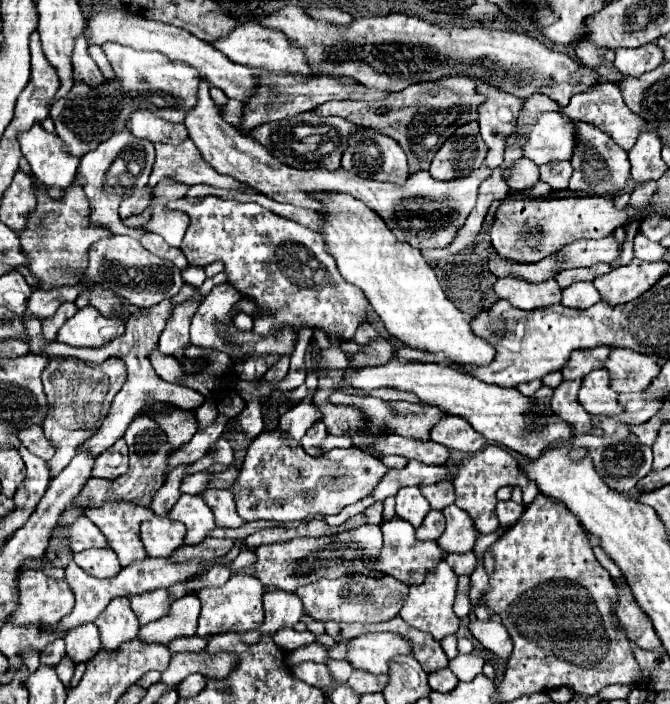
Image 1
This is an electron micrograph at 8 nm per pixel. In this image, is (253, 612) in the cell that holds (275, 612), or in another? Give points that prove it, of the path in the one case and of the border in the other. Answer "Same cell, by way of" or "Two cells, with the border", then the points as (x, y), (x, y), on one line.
Two cells, with the border (241, 633), (257, 630), (262, 625), (262, 622), (264, 622), (265, 612), (263, 607), (263, 597), (265, 591)

